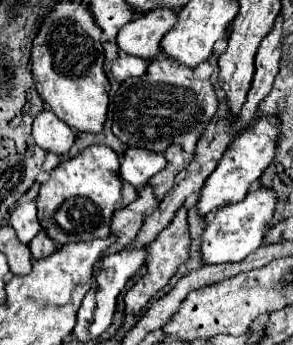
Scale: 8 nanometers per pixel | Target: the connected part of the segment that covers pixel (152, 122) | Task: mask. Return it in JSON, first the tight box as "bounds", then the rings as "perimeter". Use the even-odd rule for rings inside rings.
{"bounds":[113,56,217,152],"perimeter":[[[167,56],[151,60],[141,78],[121,84],[113,98],[113,134],[127,146],[139,146],[165,152],[171,144],[183,144],[183,150],[195,152],[195,144],[217,112],[217,96],[209,80],[197,80],[189,66]]]}

